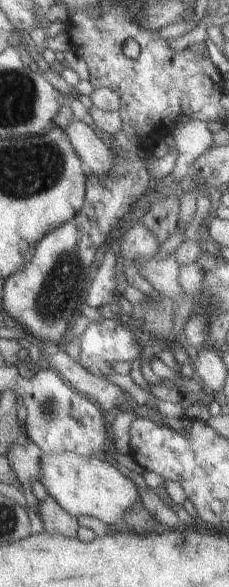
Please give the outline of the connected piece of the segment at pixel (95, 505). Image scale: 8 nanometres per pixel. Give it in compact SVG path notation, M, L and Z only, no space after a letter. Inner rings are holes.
M41 452L39 483L47 489L67 513L73 516L91 516L107 525L123 523L123 513L141 501L137 485L121 473L110 459L100 460L75 452Z

